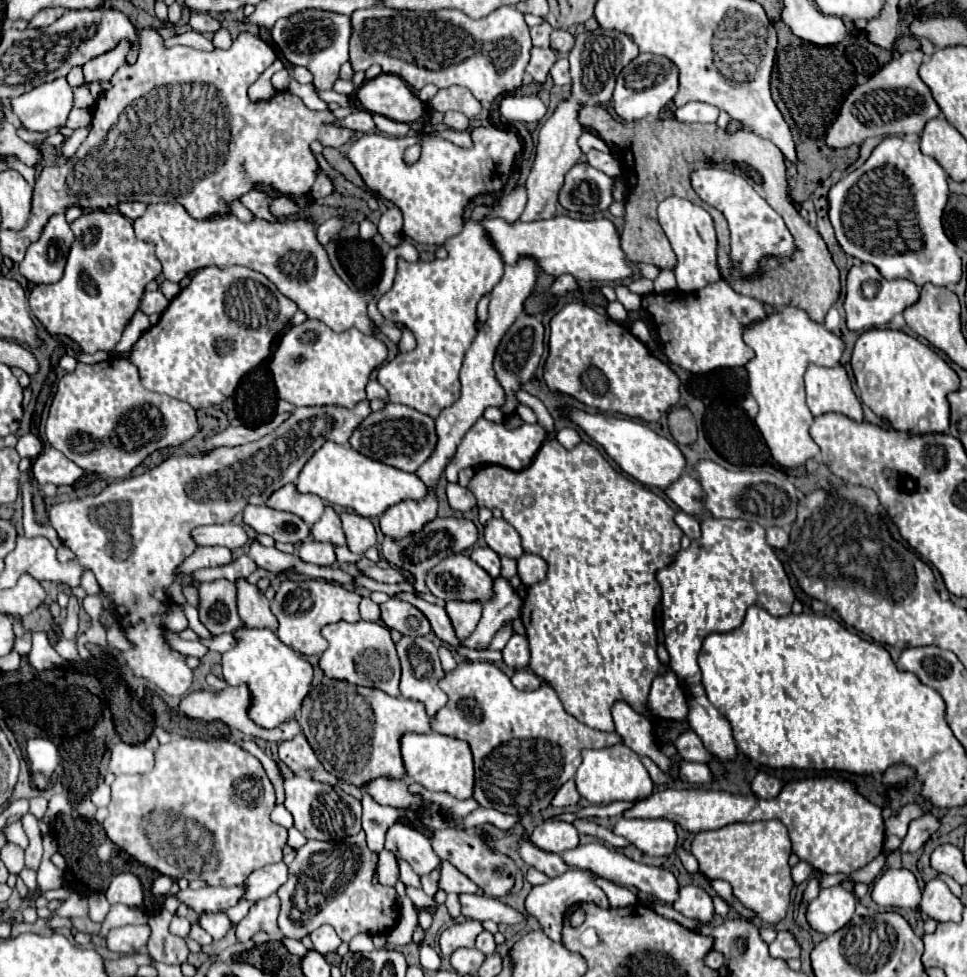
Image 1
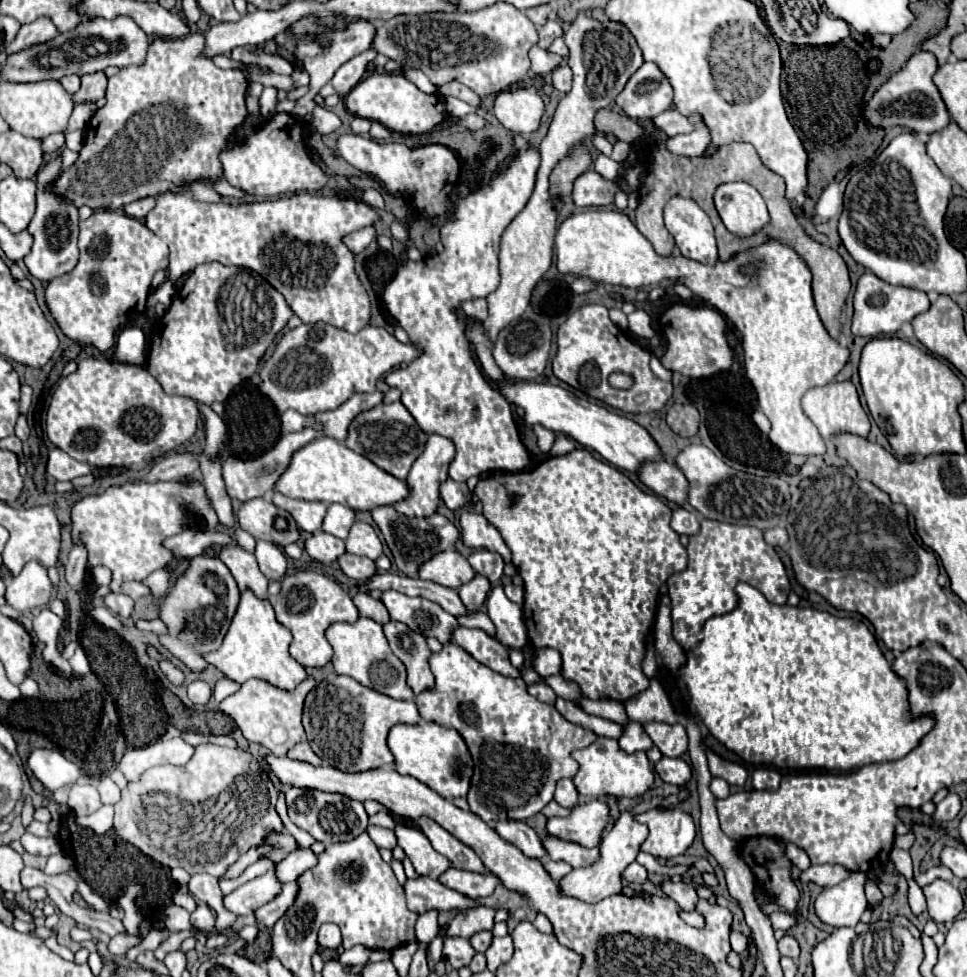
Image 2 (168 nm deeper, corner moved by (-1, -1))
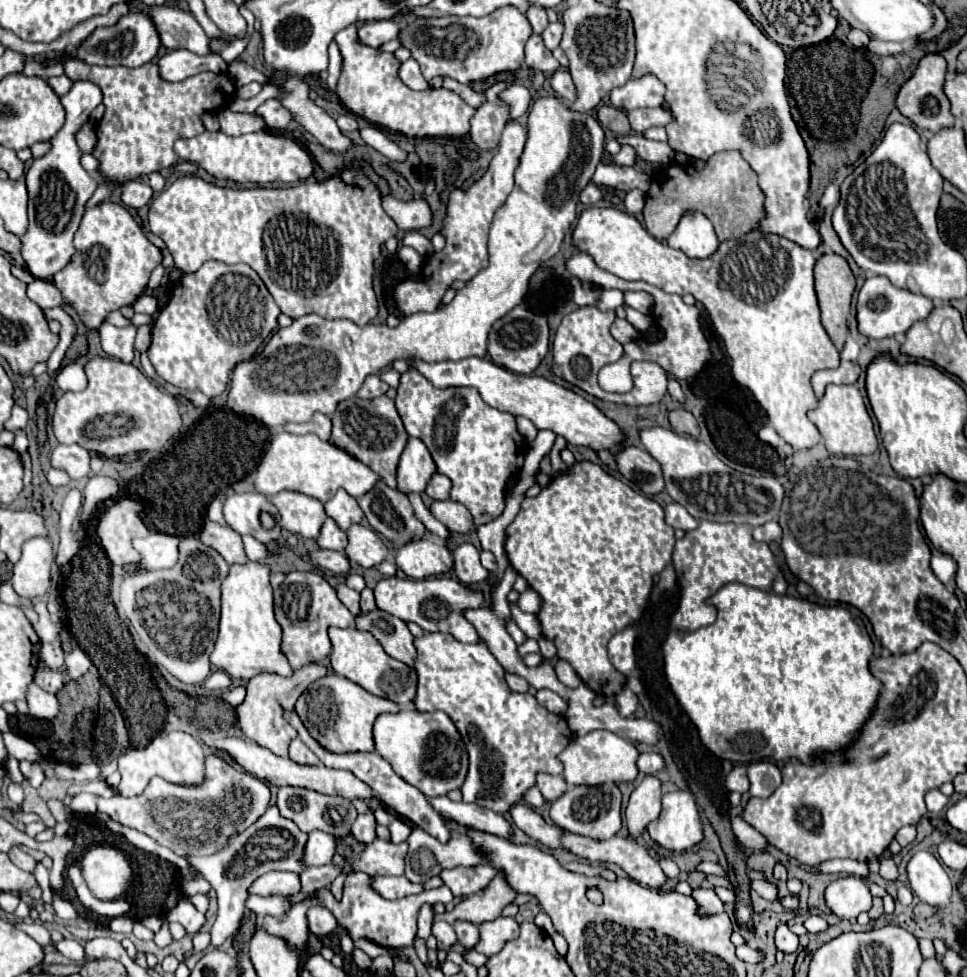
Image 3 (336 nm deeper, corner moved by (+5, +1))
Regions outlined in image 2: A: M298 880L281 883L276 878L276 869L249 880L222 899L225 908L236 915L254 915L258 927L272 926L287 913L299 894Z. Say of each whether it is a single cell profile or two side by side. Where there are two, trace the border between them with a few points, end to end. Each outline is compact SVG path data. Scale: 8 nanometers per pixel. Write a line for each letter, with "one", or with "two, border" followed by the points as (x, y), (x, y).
A: two, border (284, 884), (275, 897), (260, 905), (252, 913)

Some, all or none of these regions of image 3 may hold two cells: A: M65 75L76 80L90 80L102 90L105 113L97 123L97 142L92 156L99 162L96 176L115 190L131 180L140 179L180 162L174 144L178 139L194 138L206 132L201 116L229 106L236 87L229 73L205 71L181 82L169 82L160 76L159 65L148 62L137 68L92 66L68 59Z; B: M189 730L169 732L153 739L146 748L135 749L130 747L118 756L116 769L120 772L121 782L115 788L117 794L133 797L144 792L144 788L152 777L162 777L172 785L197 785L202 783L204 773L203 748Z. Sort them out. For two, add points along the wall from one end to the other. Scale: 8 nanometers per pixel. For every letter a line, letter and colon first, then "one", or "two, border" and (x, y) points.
A: one
B: one

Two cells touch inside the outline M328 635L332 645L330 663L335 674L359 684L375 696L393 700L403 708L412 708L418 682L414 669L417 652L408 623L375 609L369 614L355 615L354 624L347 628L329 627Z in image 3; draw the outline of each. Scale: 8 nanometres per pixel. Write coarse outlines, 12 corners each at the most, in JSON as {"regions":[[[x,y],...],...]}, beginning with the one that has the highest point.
{"regions":[[[375,609],[355,615],[391,658],[414,669],[417,652],[408,623]],[[329,627],[335,674],[412,708],[415,669],[371,632]]]}

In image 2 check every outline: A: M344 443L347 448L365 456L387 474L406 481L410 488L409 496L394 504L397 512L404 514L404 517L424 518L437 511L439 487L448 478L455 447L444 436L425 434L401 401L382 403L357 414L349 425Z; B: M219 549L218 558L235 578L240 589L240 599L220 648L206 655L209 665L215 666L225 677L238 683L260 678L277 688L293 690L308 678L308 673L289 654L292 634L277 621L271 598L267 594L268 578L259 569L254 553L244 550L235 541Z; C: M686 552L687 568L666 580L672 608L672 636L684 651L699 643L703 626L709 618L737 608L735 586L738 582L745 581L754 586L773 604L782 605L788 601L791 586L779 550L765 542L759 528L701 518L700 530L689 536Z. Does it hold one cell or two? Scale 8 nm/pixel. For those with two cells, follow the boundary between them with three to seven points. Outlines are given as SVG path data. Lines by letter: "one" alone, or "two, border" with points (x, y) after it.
A: two, border (428, 435), (422, 451), (412, 462), (408, 470), (406, 480)
B: two, border (240, 591), (249, 588), (256, 595), (261, 597), (268, 596)
C: one

